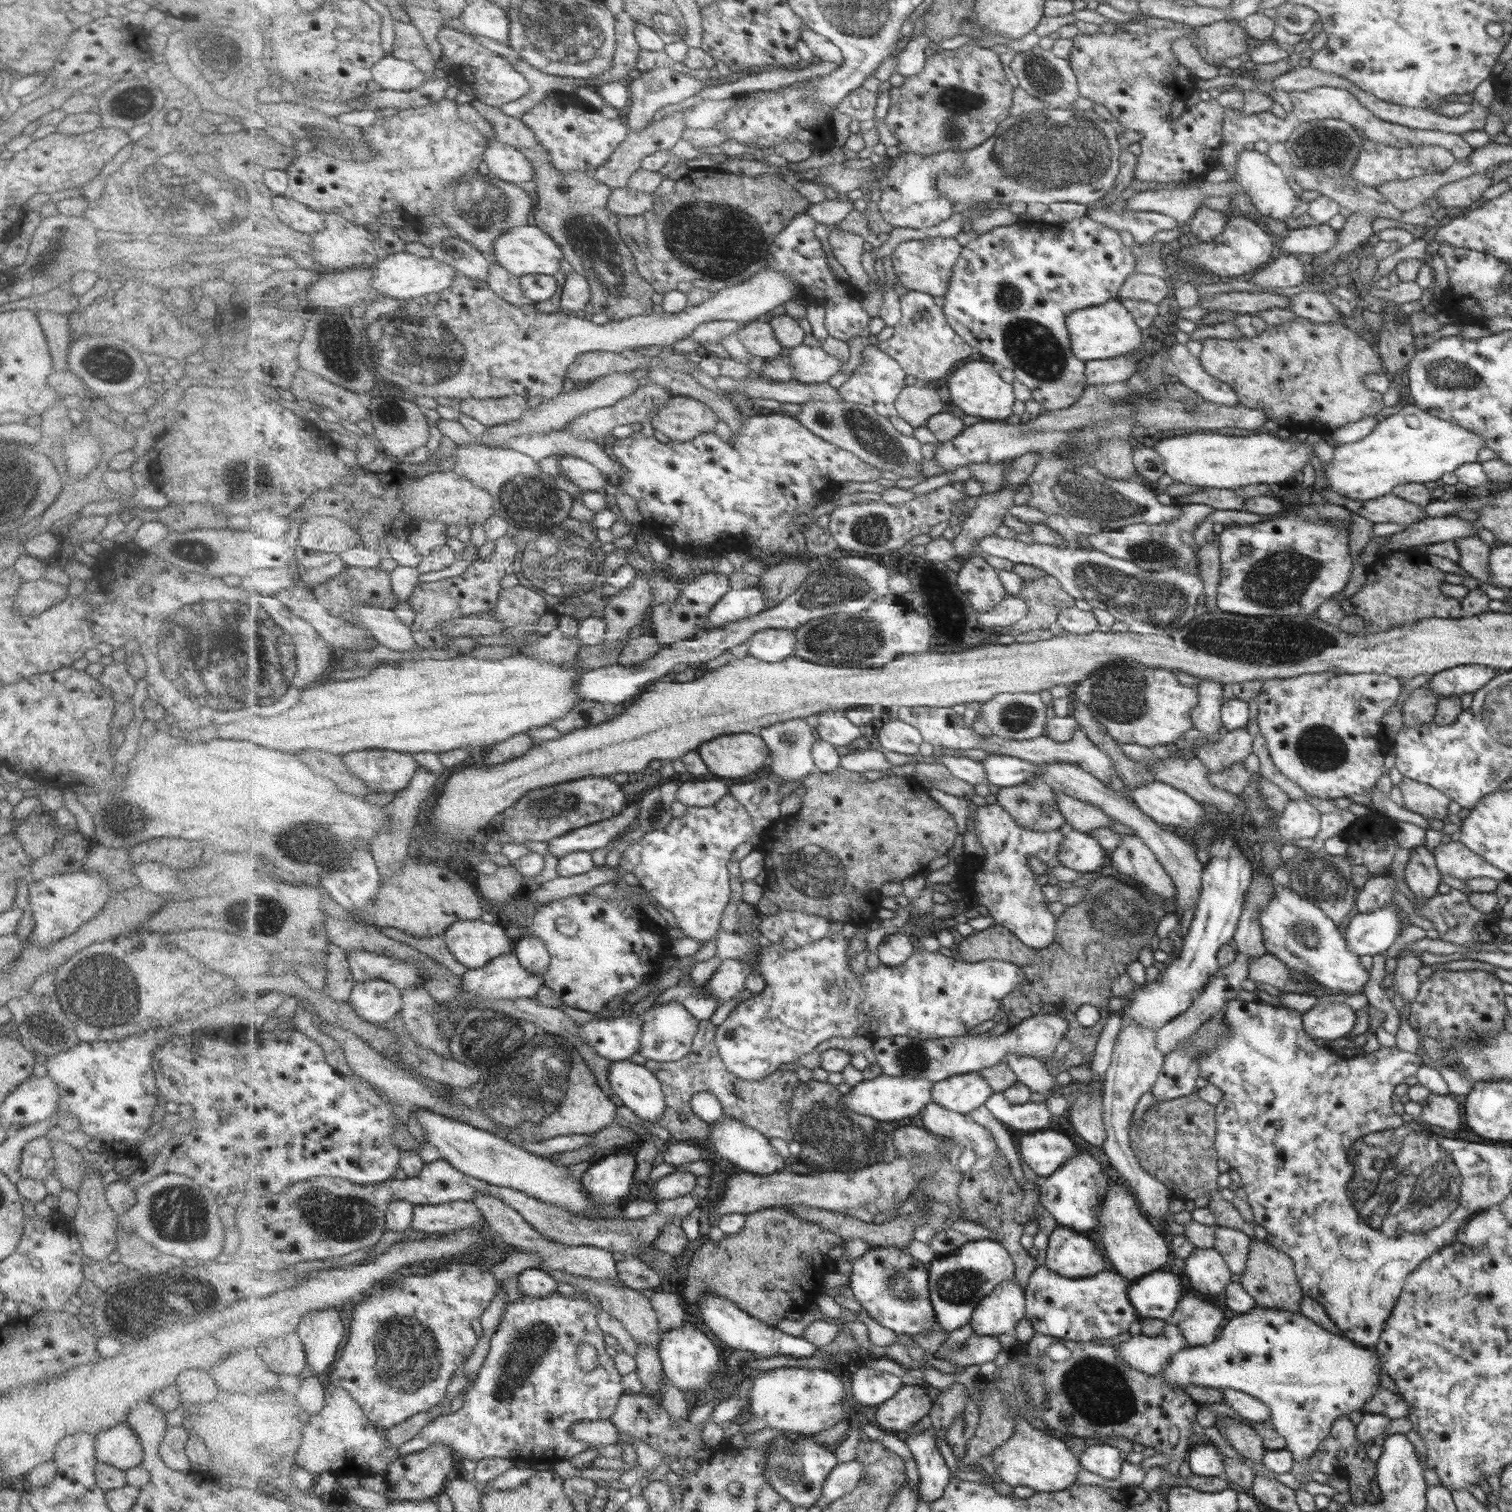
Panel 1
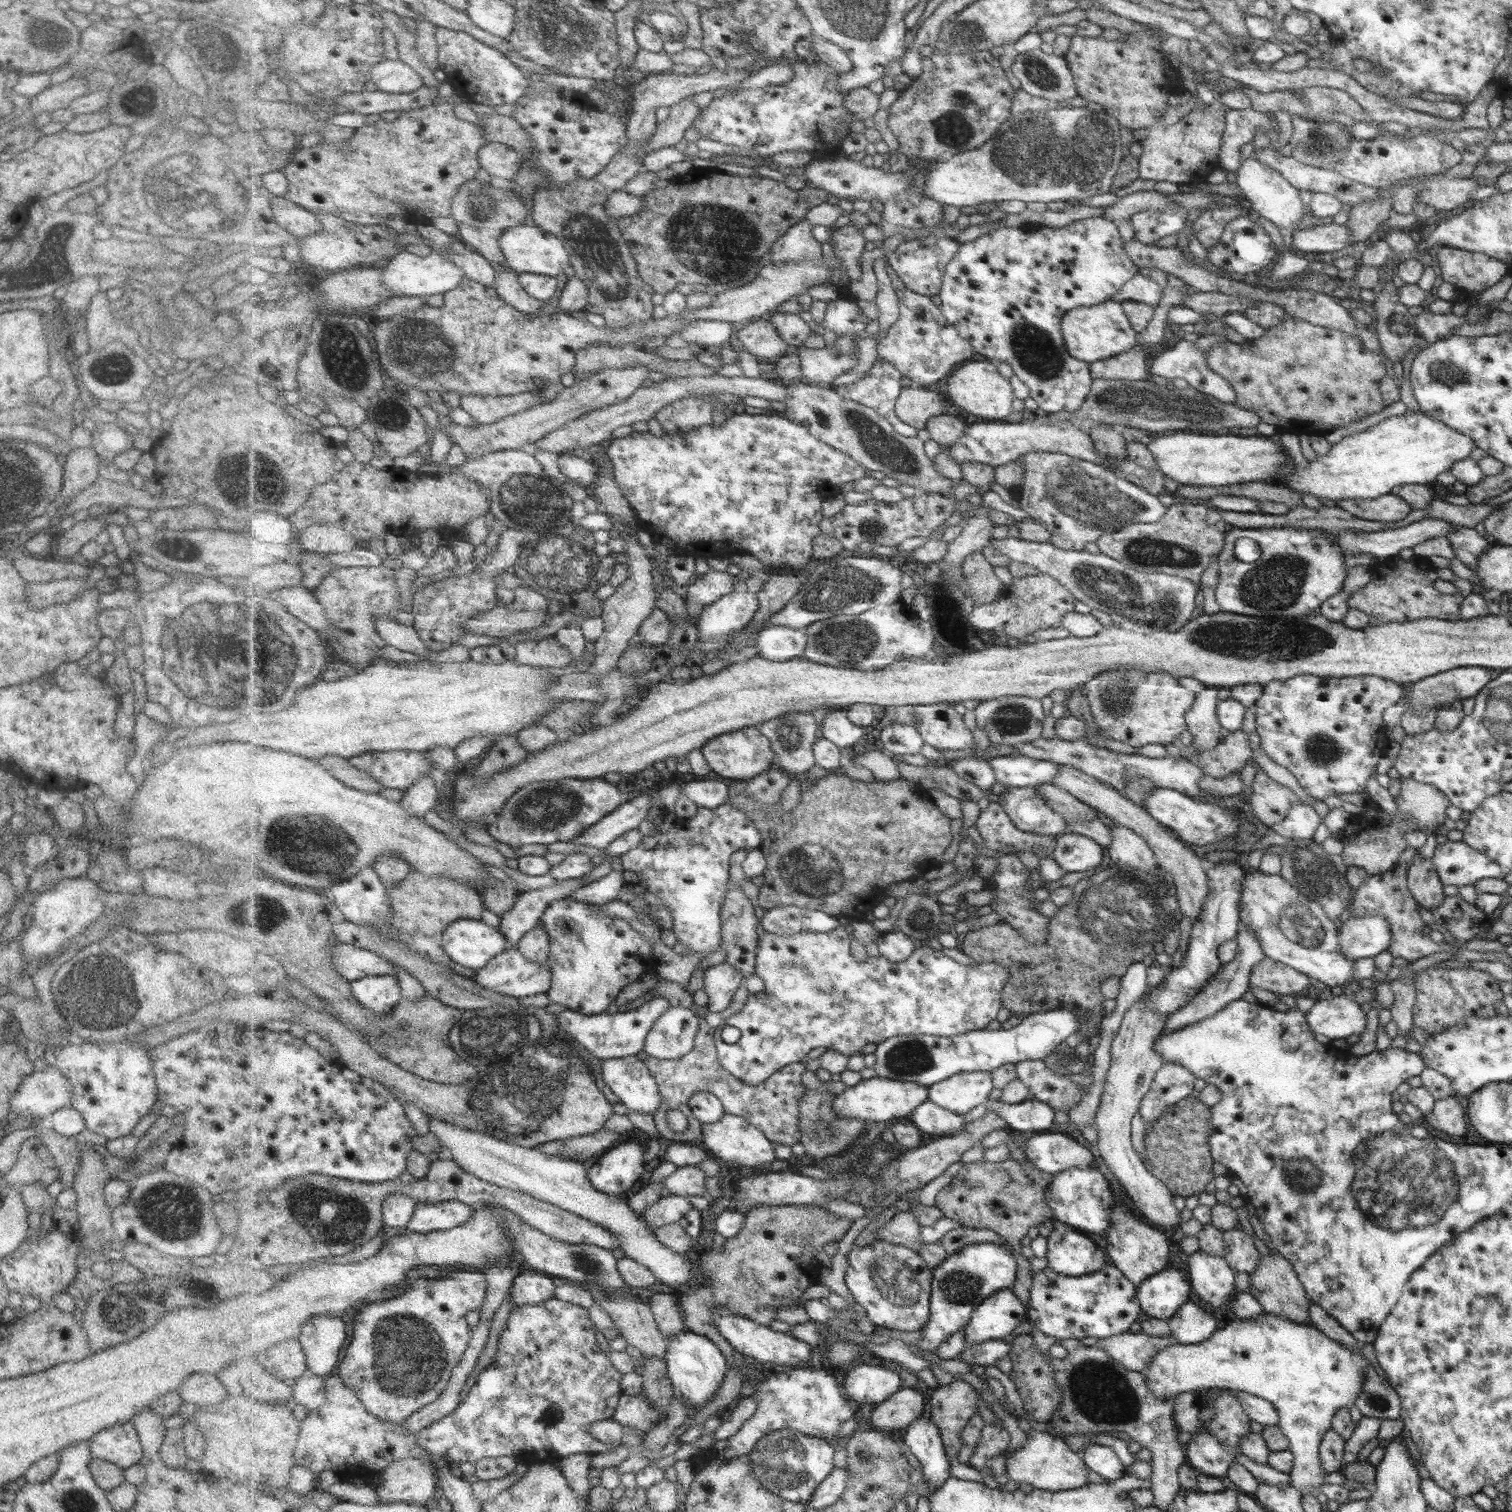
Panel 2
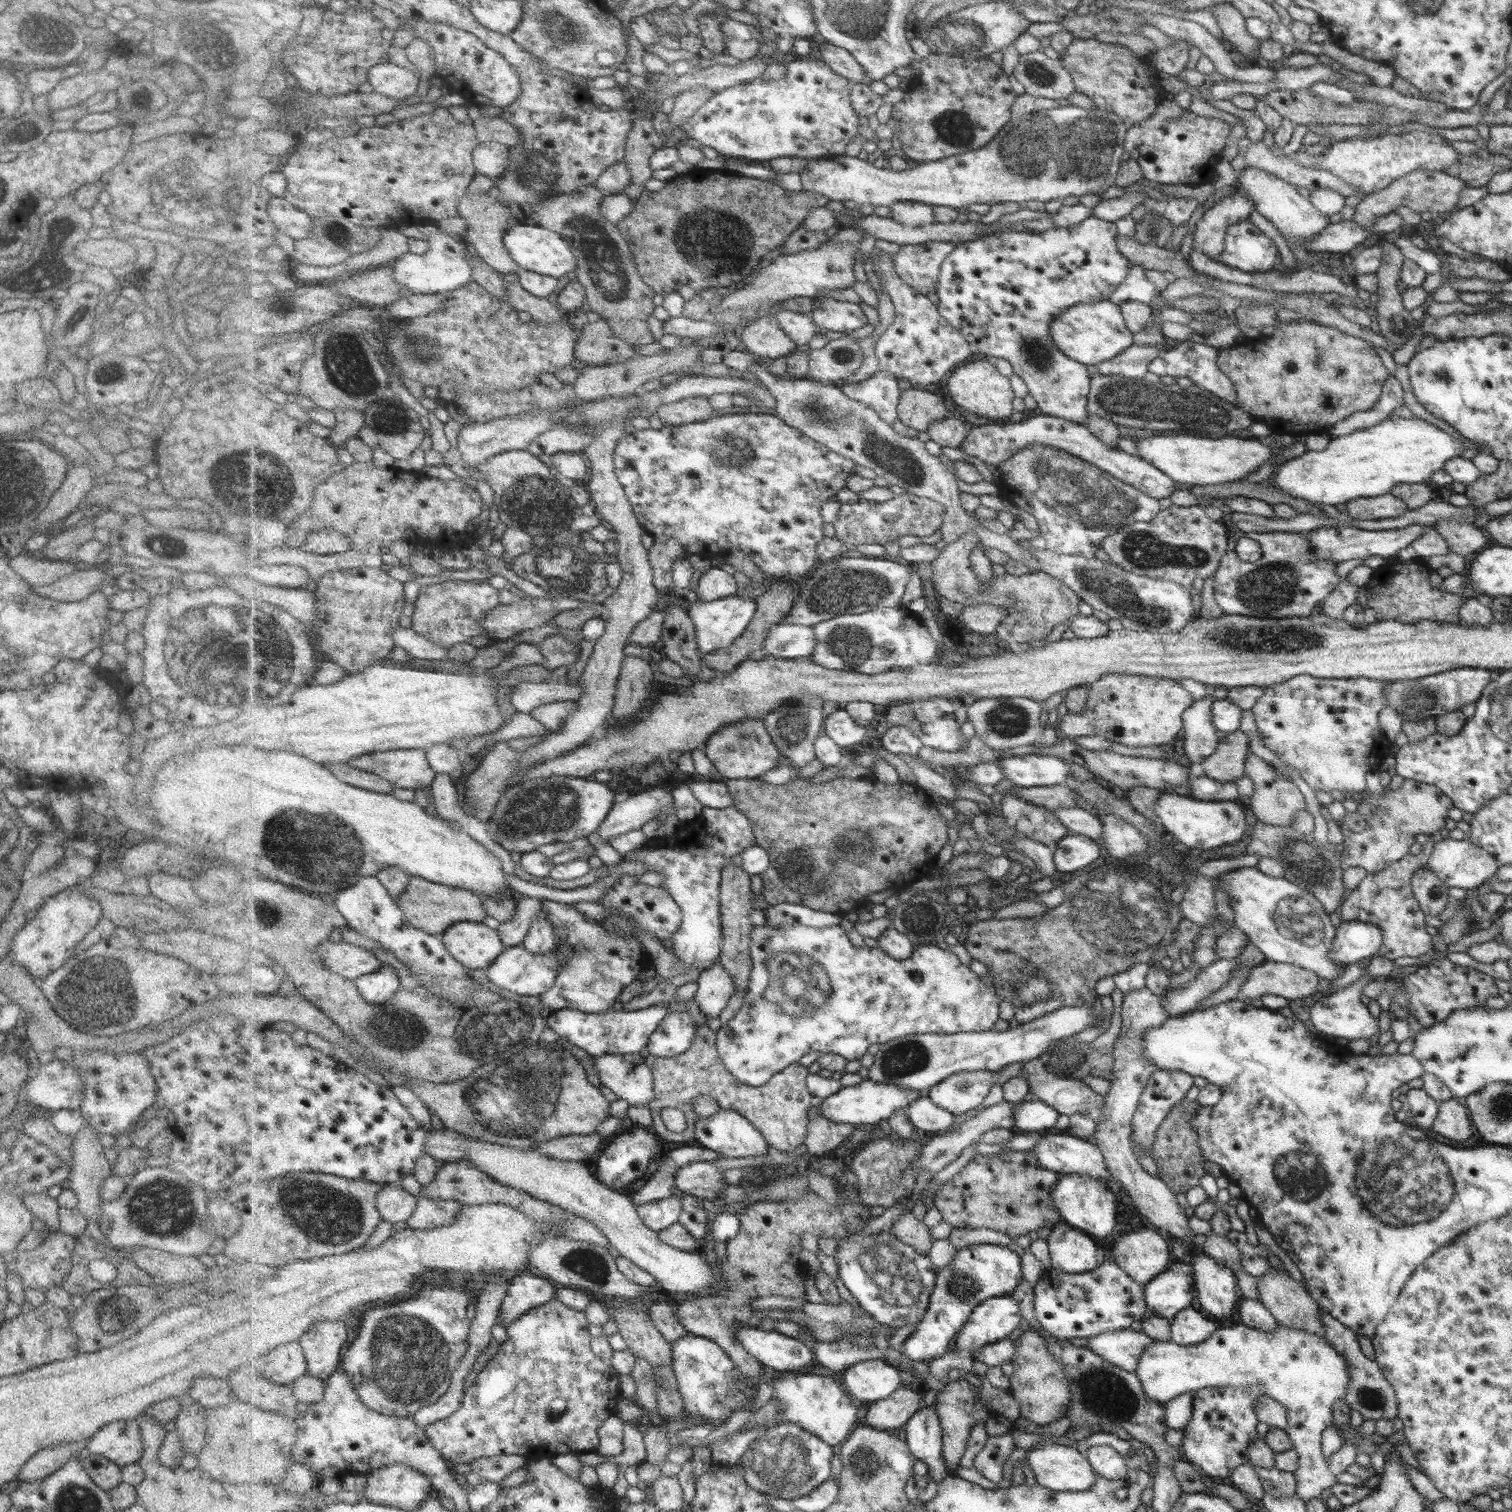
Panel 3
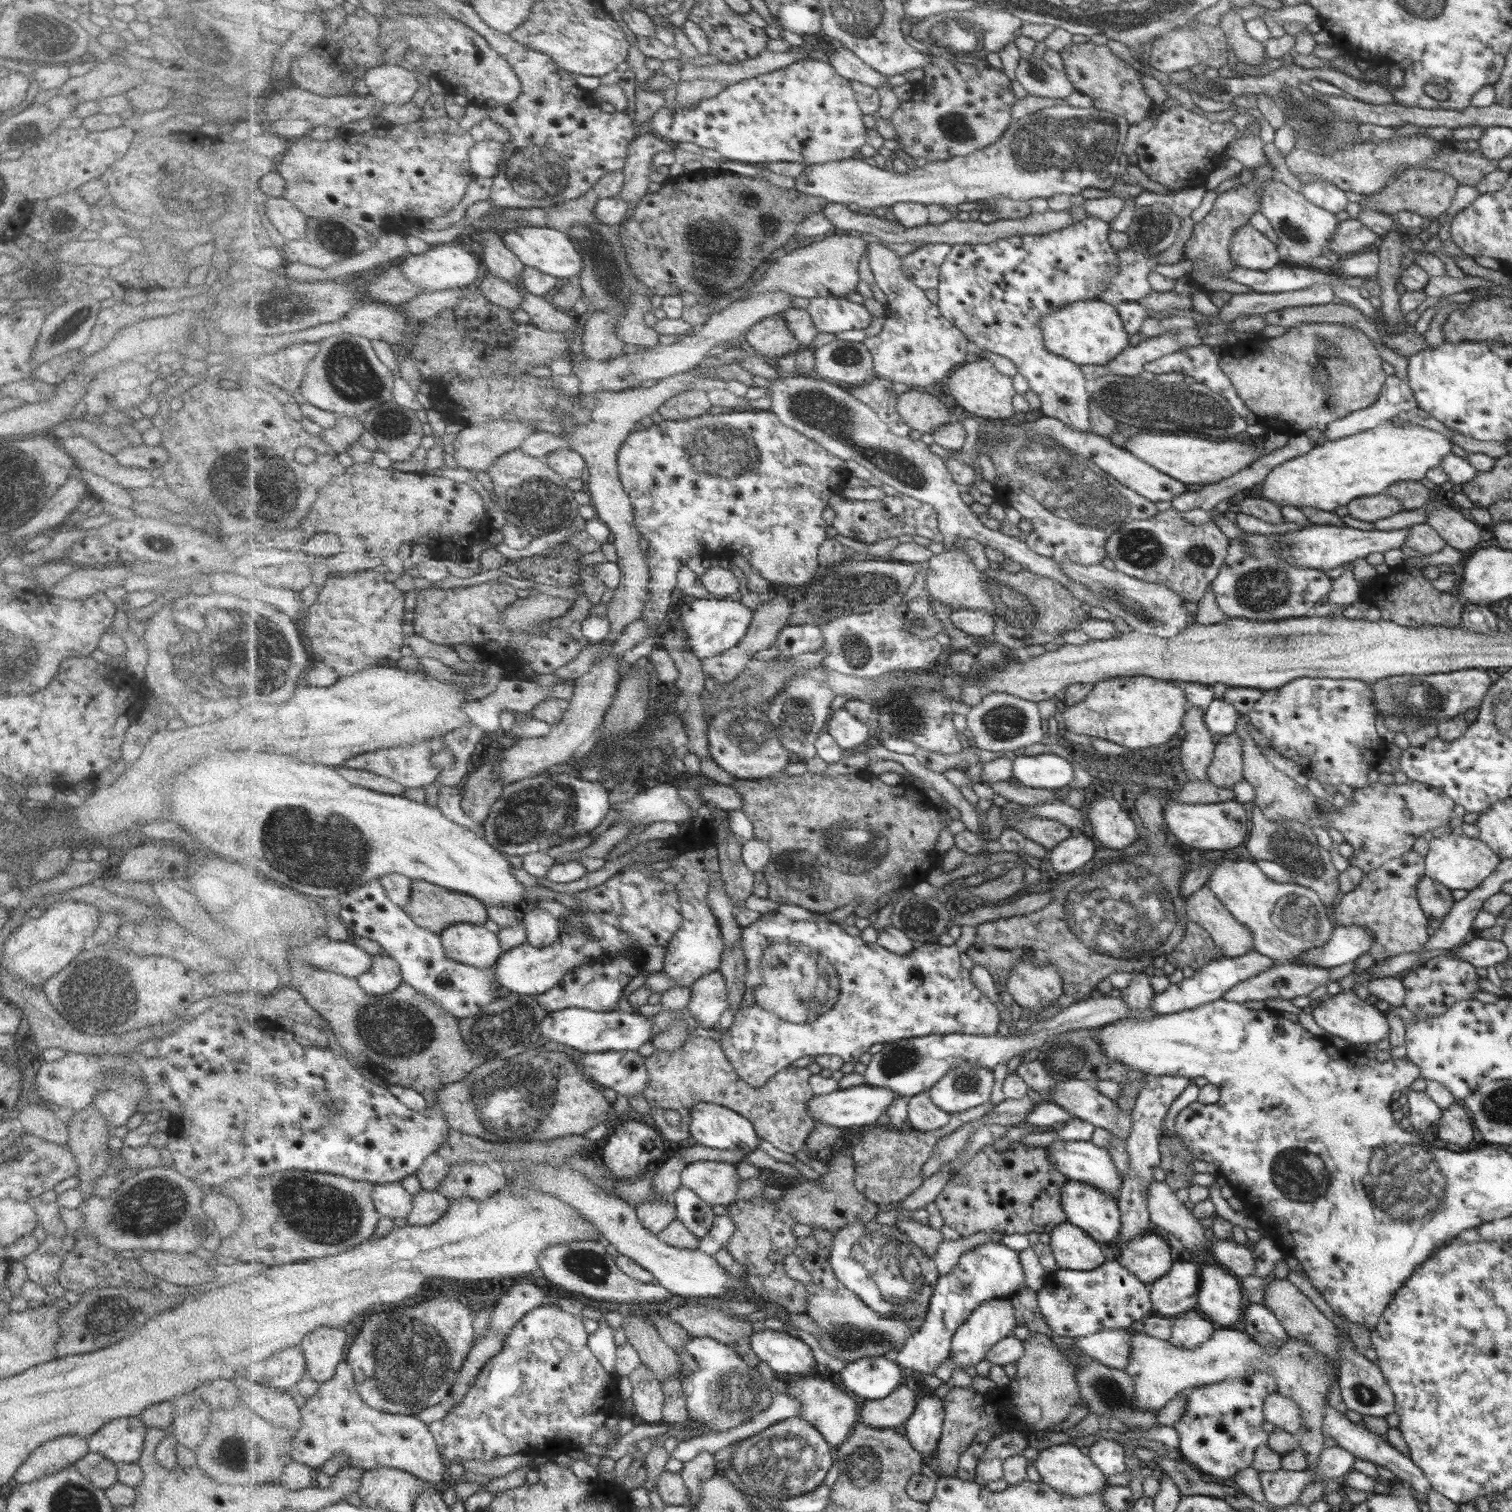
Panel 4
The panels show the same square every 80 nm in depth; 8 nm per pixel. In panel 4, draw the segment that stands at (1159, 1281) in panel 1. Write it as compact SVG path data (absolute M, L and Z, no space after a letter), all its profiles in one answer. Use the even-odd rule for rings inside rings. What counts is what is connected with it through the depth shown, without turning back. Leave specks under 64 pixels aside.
M1187 1256L1177 1260L1166 1277L1150 1286L1155 1314L1173 1320L1182 1312L1192 1312L1199 1302L1201 1274L1200 1263L1193 1263L1193 1258Z

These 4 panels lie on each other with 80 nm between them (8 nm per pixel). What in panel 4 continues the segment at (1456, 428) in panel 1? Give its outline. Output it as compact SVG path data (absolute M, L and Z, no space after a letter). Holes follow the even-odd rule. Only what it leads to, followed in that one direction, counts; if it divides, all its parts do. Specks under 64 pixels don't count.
M1384 421L1373 429L1363 433L1326 441L1322 445L1312 447L1305 455L1297 456L1274 467L1272 472L1258 484L1256 496L1268 499L1278 506L1288 505L1296 508L1312 507L1325 511L1334 511L1336 506L1346 506L1350 501L1360 497L1375 497L1386 493L1386 490L1400 481L1420 482L1427 478L1427 472L1441 466L1444 457L1452 454L1453 442L1444 434L1420 425L1399 425L1394 421Z

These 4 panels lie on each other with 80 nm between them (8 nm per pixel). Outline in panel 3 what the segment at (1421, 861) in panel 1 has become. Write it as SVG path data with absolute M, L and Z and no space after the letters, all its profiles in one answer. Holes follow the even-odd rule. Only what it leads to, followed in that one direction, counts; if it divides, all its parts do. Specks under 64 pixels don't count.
M1427 865L1416 872L1411 884L1420 906L1428 914L1439 916L1448 904L1447 884L1442 882L1432 870L1428 870Z

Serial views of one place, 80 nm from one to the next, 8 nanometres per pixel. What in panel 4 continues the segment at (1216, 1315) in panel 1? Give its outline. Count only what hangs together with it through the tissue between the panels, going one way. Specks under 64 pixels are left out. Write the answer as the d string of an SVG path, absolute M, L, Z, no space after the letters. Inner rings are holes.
M1192 1311L1180 1313L1172 1320L1170 1343L1186 1350L1198 1348L1215 1331L1213 1322L1203 1314Z

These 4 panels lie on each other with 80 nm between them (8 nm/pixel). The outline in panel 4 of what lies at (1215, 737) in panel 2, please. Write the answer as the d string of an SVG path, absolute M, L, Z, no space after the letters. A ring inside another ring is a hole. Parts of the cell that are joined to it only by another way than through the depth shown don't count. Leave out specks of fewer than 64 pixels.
M1192 707L1185 715L1184 728L1186 729L1186 736L1183 738L1181 749L1182 766L1190 781L1208 780L1208 766L1212 764L1213 755L1216 744L1214 744L1213 733L1206 728L1205 710L1202 707Z

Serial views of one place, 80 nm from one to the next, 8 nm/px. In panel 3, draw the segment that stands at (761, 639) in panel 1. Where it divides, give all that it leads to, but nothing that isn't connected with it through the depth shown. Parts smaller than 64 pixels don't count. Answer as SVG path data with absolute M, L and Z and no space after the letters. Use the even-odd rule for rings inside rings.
M782 623L770 631L765 651L778 658L799 659L812 657L818 639L812 626Z

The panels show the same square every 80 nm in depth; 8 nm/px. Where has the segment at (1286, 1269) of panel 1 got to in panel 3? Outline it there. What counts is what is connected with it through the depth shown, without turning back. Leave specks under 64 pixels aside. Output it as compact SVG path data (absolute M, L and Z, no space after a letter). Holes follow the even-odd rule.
M1270 1265L1268 1272L1264 1276L1260 1276L1258 1280L1258 1301L1260 1301L1270 1314L1277 1320L1278 1325L1284 1325L1298 1329L1301 1331L1308 1331L1315 1334L1318 1338L1326 1340L1324 1337L1323 1322L1319 1317L1319 1306L1317 1301L1313 1299L1302 1283L1296 1282L1289 1277L1286 1269L1284 1272L1276 1270Z

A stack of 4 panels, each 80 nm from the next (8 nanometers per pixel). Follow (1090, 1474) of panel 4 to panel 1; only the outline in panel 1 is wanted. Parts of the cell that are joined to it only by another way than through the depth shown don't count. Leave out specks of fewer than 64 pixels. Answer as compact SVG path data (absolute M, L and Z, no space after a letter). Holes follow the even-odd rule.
M1018 1417L1014 1436L1004 1446L999 1446L992 1456L998 1476L1014 1488L1027 1486L1036 1492L1056 1493L1075 1484L1078 1472L1076 1456L1066 1448L1062 1440L1058 1440L1058 1434L1036 1428L1025 1418L1021 1420Z

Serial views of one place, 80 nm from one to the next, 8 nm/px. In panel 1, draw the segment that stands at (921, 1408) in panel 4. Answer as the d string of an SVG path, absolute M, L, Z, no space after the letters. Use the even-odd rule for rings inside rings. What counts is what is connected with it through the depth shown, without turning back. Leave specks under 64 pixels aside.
M934 1428L906 1436L921 1474L921 1499L934 1503L946 1495L954 1479L953 1470L939 1449Z

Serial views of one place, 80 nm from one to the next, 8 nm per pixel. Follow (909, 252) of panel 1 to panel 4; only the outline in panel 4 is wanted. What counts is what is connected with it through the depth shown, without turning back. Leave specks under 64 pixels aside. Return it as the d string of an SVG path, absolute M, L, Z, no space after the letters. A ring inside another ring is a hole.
M927 244L905 257L904 271L924 291L939 290L943 266L952 252L950 244Z

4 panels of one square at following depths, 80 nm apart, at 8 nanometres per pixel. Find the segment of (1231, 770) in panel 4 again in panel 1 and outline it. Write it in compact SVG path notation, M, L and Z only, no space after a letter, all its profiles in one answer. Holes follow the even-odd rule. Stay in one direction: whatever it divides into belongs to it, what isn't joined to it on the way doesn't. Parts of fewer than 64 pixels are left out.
M1247 727L1229 731L1224 736L1217 736L1198 748L1196 757L1211 773L1224 772L1232 768L1232 764L1244 762L1253 754L1253 737Z

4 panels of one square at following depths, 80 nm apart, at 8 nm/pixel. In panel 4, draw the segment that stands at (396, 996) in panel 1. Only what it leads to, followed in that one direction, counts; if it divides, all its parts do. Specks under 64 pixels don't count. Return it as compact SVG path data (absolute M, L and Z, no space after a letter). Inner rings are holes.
M377 954L374 968L360 976L359 981L372 996L390 995L405 983L403 967L390 954Z

